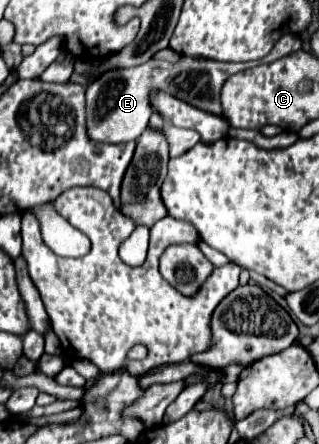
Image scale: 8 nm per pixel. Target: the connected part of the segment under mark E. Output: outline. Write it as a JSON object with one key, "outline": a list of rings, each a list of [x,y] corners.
{"outline":[[[285,35],[275,49],[265,55],[259,61],[247,61],[247,63],[225,63],[225,61],[215,61],[215,59],[203,59],[203,57],[183,57],[177,63],[167,63],[161,61],[161,65],[153,65],[153,59],[129,67],[129,69],[109,69],[101,73],[89,87],[87,87],[87,129],[89,137],[101,143],[125,143],[125,141],[135,141],[145,127],[149,125],[149,117],[153,113],[153,103],[151,103],[151,93],[155,91],[165,91],[171,93],[173,97],[209,111],[221,115],[221,103],[219,103],[219,93],[221,85],[225,79],[237,71],[263,65],[263,63],[273,63],[289,53],[295,53],[301,49],[301,39],[297,35]]]}

